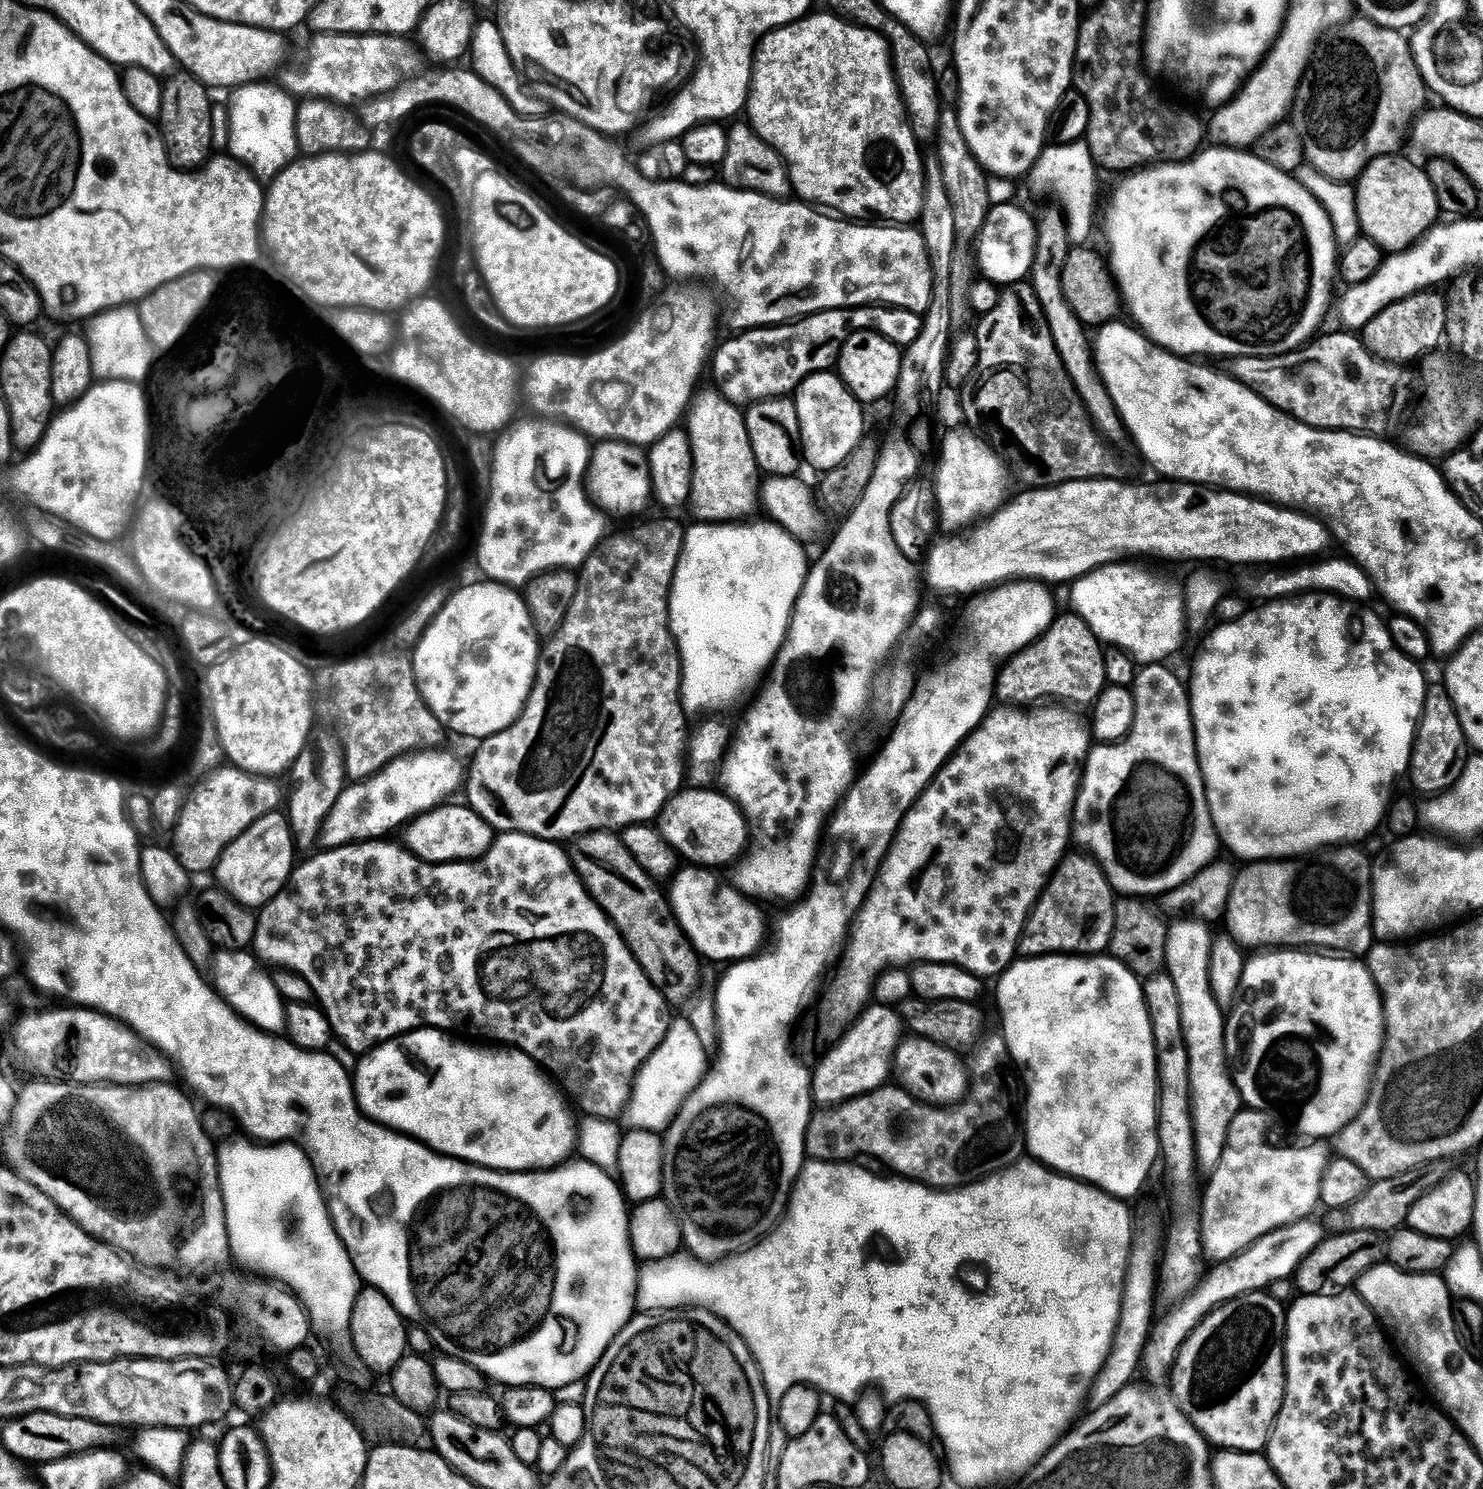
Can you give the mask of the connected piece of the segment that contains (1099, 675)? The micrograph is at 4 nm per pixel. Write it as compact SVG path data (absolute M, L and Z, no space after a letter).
M1057 615L1051 626L1033 644L1008 657L996 677L995 695L999 699L1001 696L1004 699L1001 701L1010 706L1031 705L1038 696L1058 696L1062 702L1091 706L1110 680L1108 668L1104 665L1103 650L1102 641L1081 616Z

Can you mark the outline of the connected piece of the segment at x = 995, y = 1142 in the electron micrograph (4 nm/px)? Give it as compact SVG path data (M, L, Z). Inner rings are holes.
M980 1080L977 1084L975 1081L959 1106L921 1104L903 1088L885 1086L866 1096L855 1096L852 1100L813 1111L808 1132L804 1135L804 1151L816 1162L852 1162L858 1156L873 1155L881 1160L885 1169L893 1168L897 1177L927 1184L937 1190L951 1190L963 1188L981 1177L991 1176L997 1169L1017 1163L1019 1152L1023 1153L1026 1148L1021 1132L1017 1109L1016 1112L1012 1109L1007 1094L996 1080Z

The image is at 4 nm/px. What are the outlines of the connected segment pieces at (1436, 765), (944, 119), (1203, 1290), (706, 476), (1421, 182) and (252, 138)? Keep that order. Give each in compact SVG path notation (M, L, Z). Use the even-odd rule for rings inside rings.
M1429 683L1419 723L1416 725L1416 740L1412 743L1412 760L1408 763L1407 775L1412 776L1413 786L1420 792L1428 792L1427 794L1443 792L1449 787L1450 777L1457 767L1456 759L1459 758L1460 751L1465 751L1465 748L1462 724L1458 722L1458 714L1454 710L1450 694L1443 683Z
M945 107L940 113L940 135L935 141L935 148L935 155L942 166L942 182L946 182L946 194L950 196L957 241L961 245L970 242L972 244L984 226L984 219L992 200L987 192L987 183L982 177L980 164L960 129L960 117L955 107Z
M1313 1219L1299 1220L1297 1224L1289 1224L1287 1228L1279 1228L1254 1242L1245 1250L1239 1252L1232 1260L1221 1260L1215 1266L1207 1269L1195 1291L1178 1304L1169 1314L1164 1324L1155 1327L1154 1333L1144 1348L1142 1361L1143 1375L1148 1375L1152 1382L1164 1382L1171 1377L1172 1367L1176 1364L1182 1346L1190 1338L1190 1334L1215 1308L1233 1300L1238 1296L1245 1296L1251 1292L1262 1292L1271 1289L1271 1284L1279 1280L1293 1277L1304 1256L1310 1250L1317 1248L1325 1238L1323 1227L1313 1223Z
M715 390L701 391L693 399L686 416L686 431L692 443L692 498L690 508L696 511L700 522L744 522L761 507L762 496L758 491L758 469L750 436L746 430L744 412Z
M1404 154L1383 156L1370 162L1355 190L1361 233L1388 254L1405 252L1420 243L1442 216L1427 171L1421 165L1419 168L1414 161L1407 160Z
M272 82L247 84L231 93L232 105L228 108L228 144L232 147L231 155L264 182L275 180L298 156L298 104L283 87L280 88L275 88Z

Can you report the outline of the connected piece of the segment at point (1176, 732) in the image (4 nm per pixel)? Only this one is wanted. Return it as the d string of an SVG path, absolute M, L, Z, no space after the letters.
M1167 663L1145 664L1139 669L1136 676L1136 684L1131 685L1132 697L1134 698L1134 722L1129 732L1115 742L1100 742L1089 751L1088 759L1082 765L1082 779L1080 793L1076 796L1076 811L1072 822L1072 834L1075 843L1084 847L1083 851L1099 864L1104 871L1104 877L1112 887L1113 893L1124 898L1145 898L1153 896L1159 898L1166 892L1172 892L1178 886L1190 882L1203 868L1217 859L1216 847L1221 847L1222 841L1216 834L1216 827L1210 814L1210 806L1204 789L1204 775L1200 773L1200 759L1196 757L1196 731L1192 726L1192 704L1186 684L1179 680L1168 669Z

